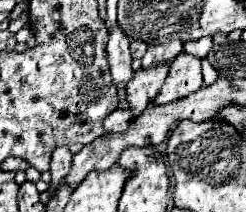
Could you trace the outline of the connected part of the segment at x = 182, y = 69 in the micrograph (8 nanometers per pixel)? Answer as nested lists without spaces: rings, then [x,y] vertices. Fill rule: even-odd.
[[[181,51],[169,67],[169,75],[165,79],[163,89],[157,95],[155,105],[177,101],[181,97],[187,97],[189,93],[197,91],[203,85],[201,77],[201,59],[193,57],[185,51]]]

